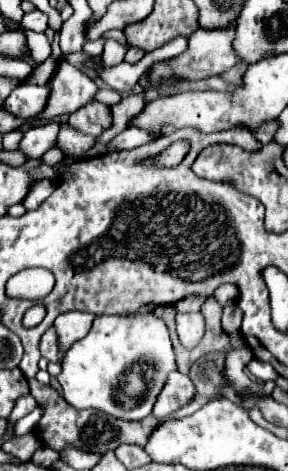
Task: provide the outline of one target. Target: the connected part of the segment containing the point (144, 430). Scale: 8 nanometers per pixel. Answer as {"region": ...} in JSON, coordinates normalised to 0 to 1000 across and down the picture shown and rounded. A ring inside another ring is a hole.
{"region":[[[128,805],[101,809],[101,826],[108,826],[108,839],[122,843],[122,851],[149,864],[149,885],[128,898],[122,919],[149,936],[156,949],[177,949],[191,958],[212,958],[226,945],[253,945],[267,953],[316,958],[316,962],[392,958],[399,949],[413,949],[427,941],[462,941],[462,945],[497,949],[510,941],[524,911],[552,898],[531,881],[503,885],[497,894],[448,898],[448,894],[365,881],[351,873],[274,873],[274,868],[247,864],[177,817],[149,817]]]}

